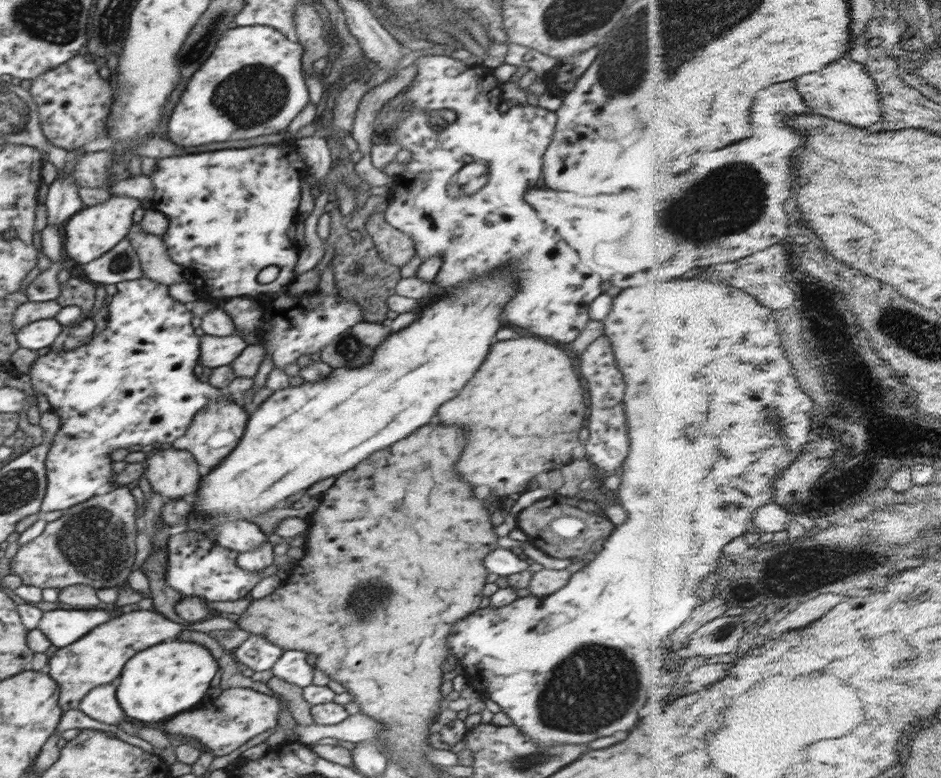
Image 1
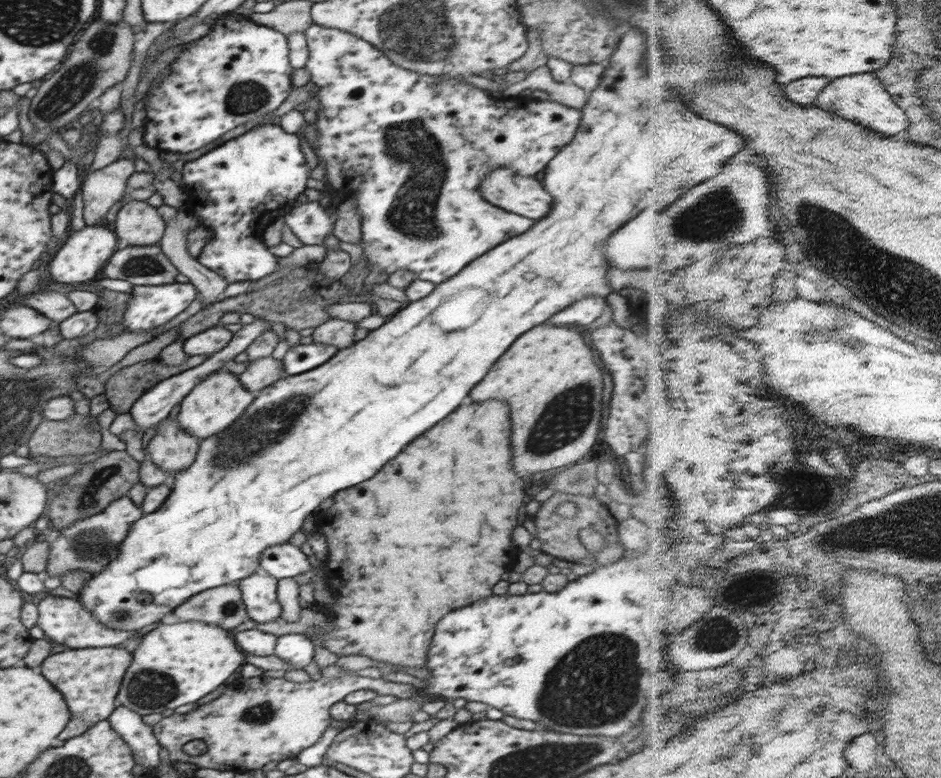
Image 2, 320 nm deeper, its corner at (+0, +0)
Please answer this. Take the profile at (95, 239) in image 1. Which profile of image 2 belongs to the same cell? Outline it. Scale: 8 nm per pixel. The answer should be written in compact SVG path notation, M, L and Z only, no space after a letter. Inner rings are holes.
M86 225L80 231L68 232L59 247L55 250L54 258L48 264L50 268L50 274L55 280L56 284L78 284L78 282L86 282L87 280L92 283L92 278L100 272L100 269L108 262L108 259L114 254L114 251L118 249L117 235L112 233L107 227L102 225L88 226Z

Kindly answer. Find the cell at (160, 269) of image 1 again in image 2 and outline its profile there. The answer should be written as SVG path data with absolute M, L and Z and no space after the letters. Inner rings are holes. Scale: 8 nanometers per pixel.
M130 200L116 214L116 235L122 245L150 246L163 237L166 223L148 201Z

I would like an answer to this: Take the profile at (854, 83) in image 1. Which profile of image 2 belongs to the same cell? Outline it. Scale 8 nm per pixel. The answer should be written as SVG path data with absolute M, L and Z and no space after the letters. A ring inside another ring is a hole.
M856 74L856 76L848 76L848 78L838 78L832 82L832 86L828 86L828 90L824 90L824 94L820 96L820 106L826 108L828 112L836 112L842 114L848 120L860 122L872 130L884 132L884 134L900 134L904 130L910 128L911 120L909 114L904 112L904 107L900 106L892 96L891 91L886 90L876 74Z

